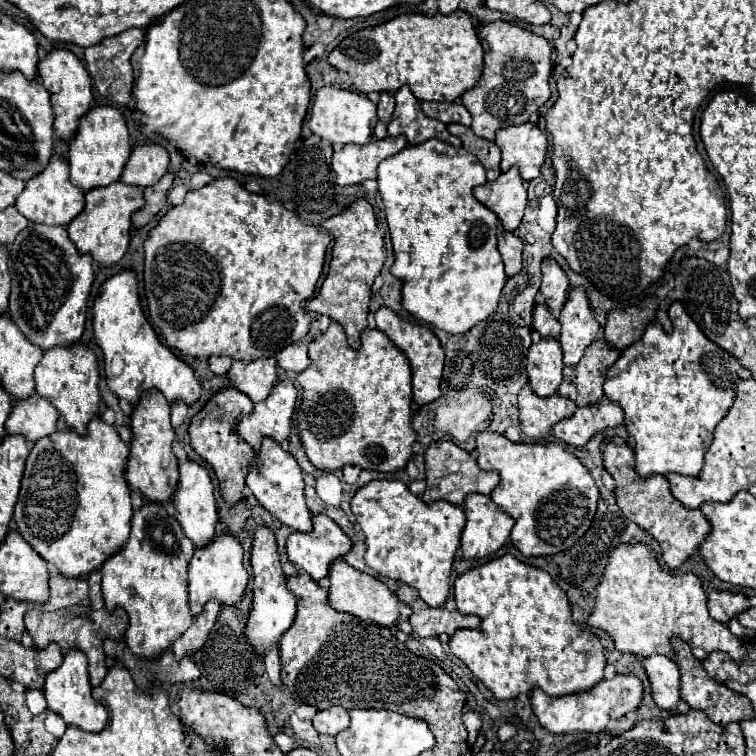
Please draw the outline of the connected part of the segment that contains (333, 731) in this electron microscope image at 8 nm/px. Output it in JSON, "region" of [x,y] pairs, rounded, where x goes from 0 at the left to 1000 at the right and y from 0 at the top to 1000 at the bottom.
{"region":[[[437,935],[429,940],[421,940],[415,948],[415,962],[421,970],[431,970],[431,972],[447,972],[450,967],[455,967],[463,959],[463,948],[460,940],[452,935]]]}

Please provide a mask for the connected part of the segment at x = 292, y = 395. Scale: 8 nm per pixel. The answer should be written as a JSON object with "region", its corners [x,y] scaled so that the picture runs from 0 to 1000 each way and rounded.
{"region":[[[376,501],[357,517],[354,528],[347,533],[339,533],[333,546],[315,560],[317,578],[341,597],[349,578],[362,581],[365,586],[373,586],[384,575],[384,557],[392,538],[392,512],[386,504]]]}

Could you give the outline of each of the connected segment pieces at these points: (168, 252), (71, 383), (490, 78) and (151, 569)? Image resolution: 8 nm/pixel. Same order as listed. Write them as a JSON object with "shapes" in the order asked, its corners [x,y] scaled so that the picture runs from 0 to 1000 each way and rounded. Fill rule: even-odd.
{"shapes":[[[[294,234],[283,237],[272,247],[262,253],[249,253],[246,263],[241,271],[228,274],[214,292],[198,306],[193,321],[190,321],[190,385],[193,385],[193,398],[196,398],[196,417],[201,425],[201,433],[209,438],[209,443],[217,448],[217,454],[228,462],[235,462],[241,470],[251,470],[259,475],[275,475],[280,470],[302,470],[310,478],[323,478],[331,480],[344,472],[362,472],[370,467],[376,459],[397,451],[405,446],[410,435],[410,417],[405,414],[402,403],[407,396],[413,396],[418,385],[418,374],[426,364],[429,356],[429,343],[431,343],[431,329],[434,329],[437,313],[434,308],[423,308],[418,300],[405,298],[397,292],[397,287],[389,279],[376,276],[365,266],[354,266],[347,258],[333,258],[328,255],[312,237],[307,234]]],[[[101,454],[98,459],[90,462],[74,459],[71,464],[61,464],[48,485],[45,501],[48,501],[48,520],[63,528],[77,541],[77,546],[87,554],[87,562],[95,570],[101,570],[103,575],[114,575],[114,565],[130,546],[132,536],[132,520],[130,520],[132,493],[124,464],[119,464],[108,454]]],[[[672,28],[638,33],[632,52],[640,62],[638,102],[608,131],[624,152],[624,173],[632,181],[653,187],[659,171],[701,160],[701,152],[728,131],[725,102],[730,94],[730,60],[720,49]]],[[[190,665],[185,676],[175,684],[175,705],[169,718],[148,734],[132,753],[135,758],[135,787],[143,811],[161,803],[169,811],[172,827],[167,835],[167,853],[180,869],[206,872],[228,856],[228,851],[254,827],[254,813],[249,806],[249,745],[257,734],[257,718],[246,713],[238,692],[228,687],[214,668]]]]}

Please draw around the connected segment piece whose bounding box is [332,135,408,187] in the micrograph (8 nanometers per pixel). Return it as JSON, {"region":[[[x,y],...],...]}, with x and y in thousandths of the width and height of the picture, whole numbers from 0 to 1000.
{"region":[[[511,181],[503,187],[489,187],[479,194],[474,192],[455,192],[450,200],[439,205],[439,224],[444,229],[444,242],[455,245],[474,245],[484,237],[497,237],[497,221],[505,210],[524,205],[540,192],[537,181]]]}

